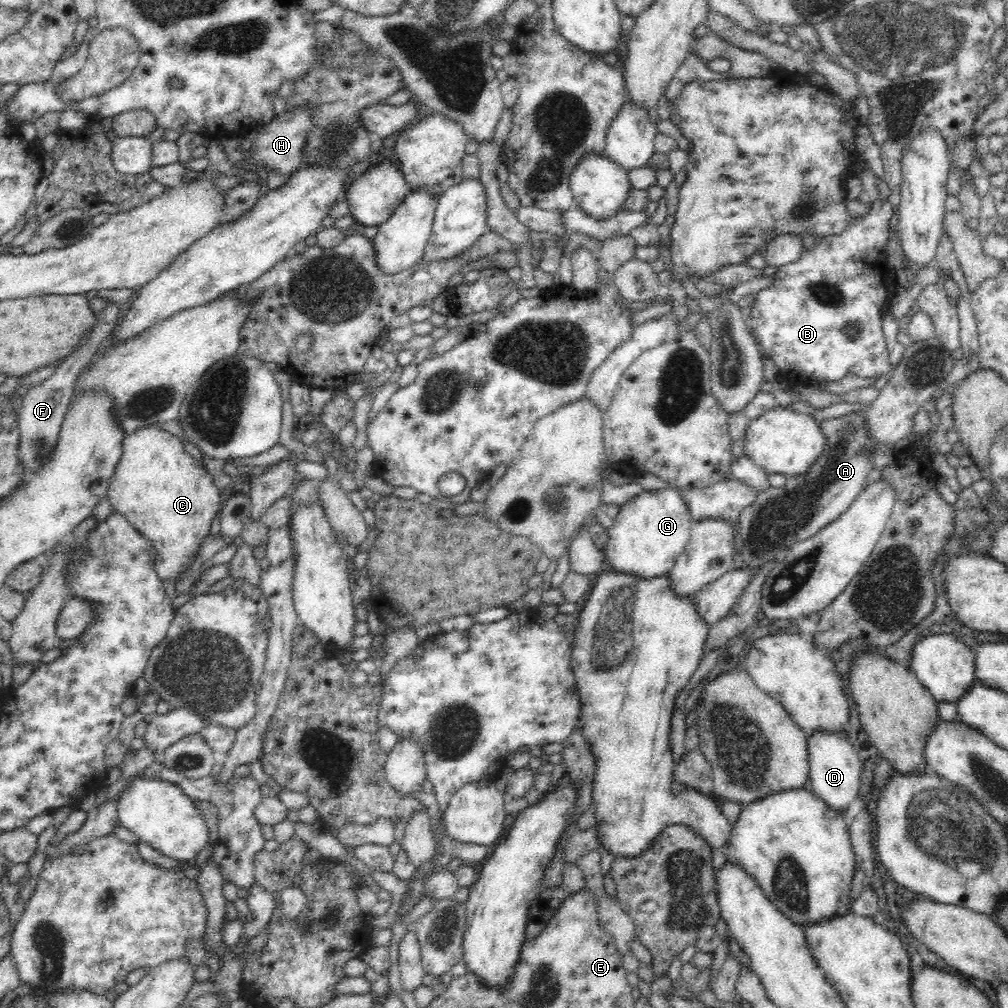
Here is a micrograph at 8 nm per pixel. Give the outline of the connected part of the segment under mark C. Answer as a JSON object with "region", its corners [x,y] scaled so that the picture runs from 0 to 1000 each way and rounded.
{"region":[[[157,420],[135,426],[123,433],[121,450],[111,470],[104,494],[109,500],[109,507],[124,512],[131,522],[150,536],[155,547],[155,569],[165,579],[169,573],[175,573],[188,562],[190,552],[194,550],[200,536],[208,530],[208,520],[219,504],[216,484],[200,458],[185,447],[181,437],[161,426]]]}

